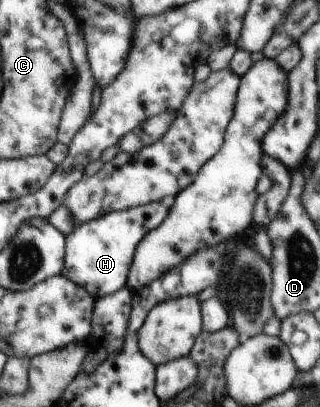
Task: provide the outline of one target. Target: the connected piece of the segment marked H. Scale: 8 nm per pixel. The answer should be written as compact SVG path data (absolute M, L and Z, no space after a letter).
M161 200L161 202L151 202L151 204L139 206L139 208L128 208L119 212L113 211L78 226L73 232L66 235L66 253L61 276L79 284L85 292L90 292L95 298L104 297L121 290L127 284L129 269L137 245L143 240L145 234L151 232L153 228L157 228L167 218L169 208L171 208L171 202Z

